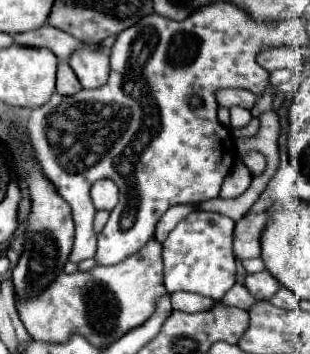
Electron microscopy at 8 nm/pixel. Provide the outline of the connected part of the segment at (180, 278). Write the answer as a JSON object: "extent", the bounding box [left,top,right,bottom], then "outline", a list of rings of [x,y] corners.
{"extent":[162,211,236,301],"outline":[[[194,211],[184,217],[162,243],[166,291],[188,291],[220,301],[236,283],[236,259],[232,255],[234,225],[230,217],[208,211]]]}

